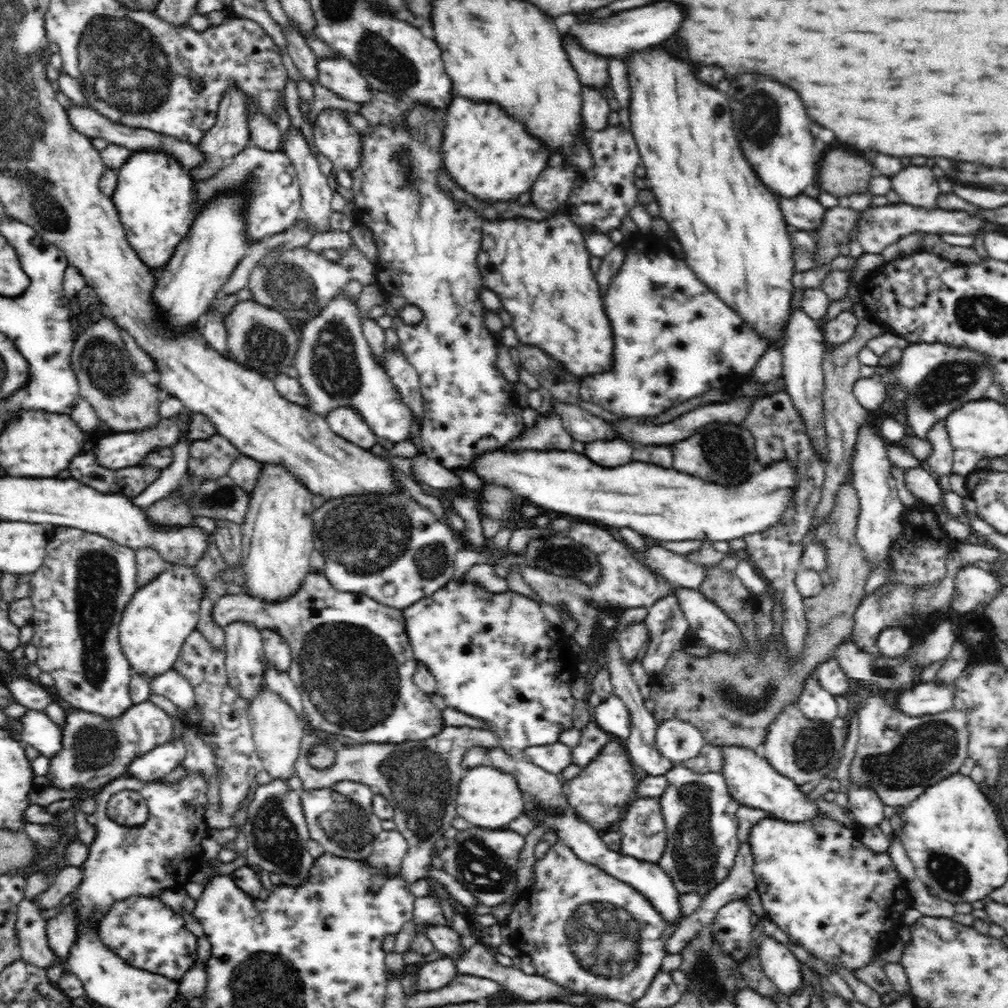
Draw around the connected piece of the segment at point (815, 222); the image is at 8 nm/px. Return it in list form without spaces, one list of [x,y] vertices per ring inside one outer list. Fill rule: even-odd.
[[[798,193],[793,197],[781,196],[778,199],[787,224],[808,232],[814,232],[821,225],[825,208],[818,199],[806,196],[804,193]]]

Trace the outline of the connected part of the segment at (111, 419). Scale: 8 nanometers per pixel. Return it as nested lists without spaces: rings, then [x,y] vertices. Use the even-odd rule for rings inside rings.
[[[96,315],[94,322],[81,330],[72,351],[72,368],[76,368],[80,394],[100,414],[99,420],[106,431],[148,430],[161,421],[162,389],[144,373],[136,373],[113,318]]]

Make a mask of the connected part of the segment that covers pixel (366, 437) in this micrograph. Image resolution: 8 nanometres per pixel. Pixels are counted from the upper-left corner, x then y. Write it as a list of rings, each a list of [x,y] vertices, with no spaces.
[[[348,406],[334,408],[328,412],[325,419],[338,436],[352,441],[355,445],[360,445],[360,448],[369,450],[377,443],[378,437],[354,408]]]

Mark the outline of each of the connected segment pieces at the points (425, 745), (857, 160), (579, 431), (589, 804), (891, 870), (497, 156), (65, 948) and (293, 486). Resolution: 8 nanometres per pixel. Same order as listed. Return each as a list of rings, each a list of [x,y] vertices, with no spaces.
[[[446,725],[439,733],[424,740],[367,741],[348,746],[338,741],[314,741],[312,731],[306,730],[301,742],[302,755],[296,763],[296,773],[304,785],[303,790],[331,788],[336,782],[350,781],[368,785],[384,796],[394,811],[396,829],[407,842],[401,868],[409,888],[416,880],[429,879],[442,914],[451,920],[454,911],[449,890],[427,876],[432,866],[432,849],[438,838],[452,828],[452,821],[458,816],[456,798],[460,782],[467,772],[462,766],[466,752],[474,746],[500,747],[500,737],[488,729]]]
[[[842,148],[826,152],[818,165],[817,181],[821,190],[833,194],[843,203],[850,194],[867,192],[874,170],[866,158],[850,154]]]
[[[559,403],[558,414],[563,418],[564,428],[568,429],[574,440],[589,443],[592,440],[620,438],[620,434],[612,429],[611,422],[594,416],[579,405]]]
[[[617,739],[608,742],[588,766],[582,767],[578,777],[564,781],[562,784],[564,795],[575,809],[578,819],[592,826],[599,833],[608,831],[614,822],[621,821],[624,810],[631,802],[638,786],[634,780],[634,768],[627,750]]]
[[[820,814],[816,819],[805,823],[790,823],[778,818],[764,818],[756,822],[750,830],[747,843],[753,856],[753,873],[756,875],[757,891],[761,897],[761,903],[765,909],[766,916],[774,924],[777,924],[796,945],[802,946],[814,956],[829,963],[842,964],[844,967],[854,972],[857,968],[866,966],[878,956],[876,950],[880,950],[888,938],[897,937],[897,930],[902,923],[902,912],[913,904],[910,887],[906,882],[902,882],[899,874],[895,871],[894,863],[887,851],[874,852],[864,845],[860,840],[859,830],[853,830],[853,826],[847,822],[840,823],[832,820],[824,814]]]
[[[454,94],[448,107],[444,124],[443,161],[449,181],[458,183],[464,191],[478,196],[480,200],[511,201],[520,194],[530,191],[541,172],[553,163],[554,149],[546,141],[532,136],[526,126],[494,102],[476,102],[470,98]]]
[[[66,907],[55,917],[47,920],[47,943],[57,956],[49,966],[50,969],[47,969],[47,975],[56,983],[62,974],[62,964],[67,960],[77,935],[80,920],[76,920],[74,912],[74,907]]]
[[[264,463],[249,494],[242,531],[242,556],[247,594],[276,601],[300,588],[309,571],[310,555],[315,550],[312,493],[284,465]]]

